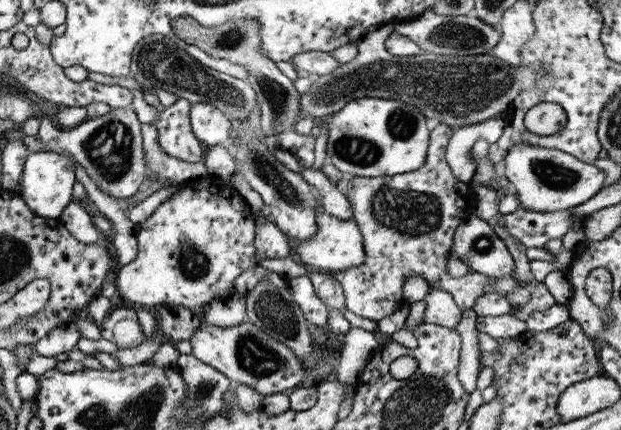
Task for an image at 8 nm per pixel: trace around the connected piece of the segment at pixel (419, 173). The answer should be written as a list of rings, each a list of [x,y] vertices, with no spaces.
[[[445,123],[438,124],[429,131],[429,140],[425,160],[414,171],[399,173],[393,176],[383,175],[380,177],[358,177],[346,181],[344,195],[351,207],[352,220],[356,223],[363,242],[364,259],[362,265],[351,269],[347,273],[332,272],[332,276],[340,283],[344,296],[344,305],[358,317],[377,322],[383,317],[388,317],[396,311],[404,301],[402,285],[408,277],[417,277],[418,281],[426,281],[436,290],[450,294],[454,303],[461,309],[471,308],[478,297],[494,284],[495,279],[480,275],[466,275],[465,277],[450,277],[446,273],[446,260],[452,238],[456,228],[465,219],[471,216],[474,207],[475,193],[468,184],[458,181],[452,174],[451,169],[444,161],[444,152],[452,129]]]

